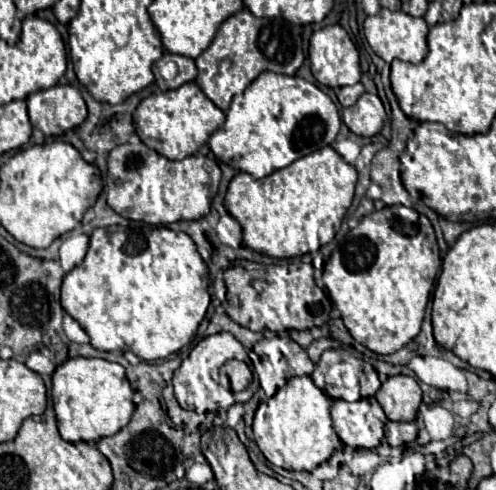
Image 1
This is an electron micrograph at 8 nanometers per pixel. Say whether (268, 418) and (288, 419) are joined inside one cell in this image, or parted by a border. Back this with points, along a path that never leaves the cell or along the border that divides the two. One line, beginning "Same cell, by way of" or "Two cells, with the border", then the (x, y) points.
Same cell, by way of (278, 421)

